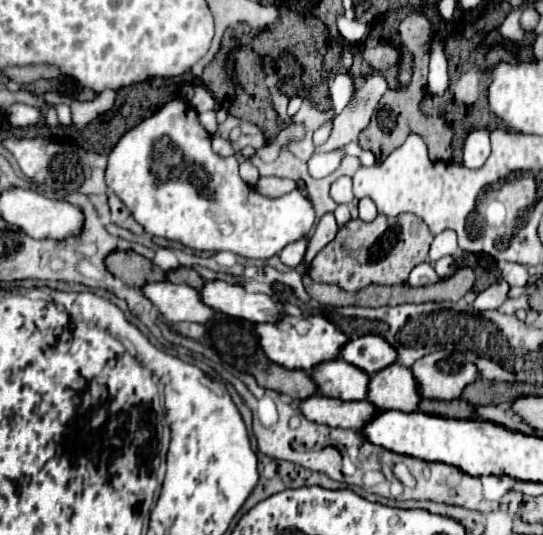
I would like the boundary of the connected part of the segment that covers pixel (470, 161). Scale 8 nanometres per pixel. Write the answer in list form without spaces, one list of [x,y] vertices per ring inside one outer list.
[[[472,129],[464,141],[462,165],[468,169],[478,169],[490,157],[490,133],[486,129]]]

